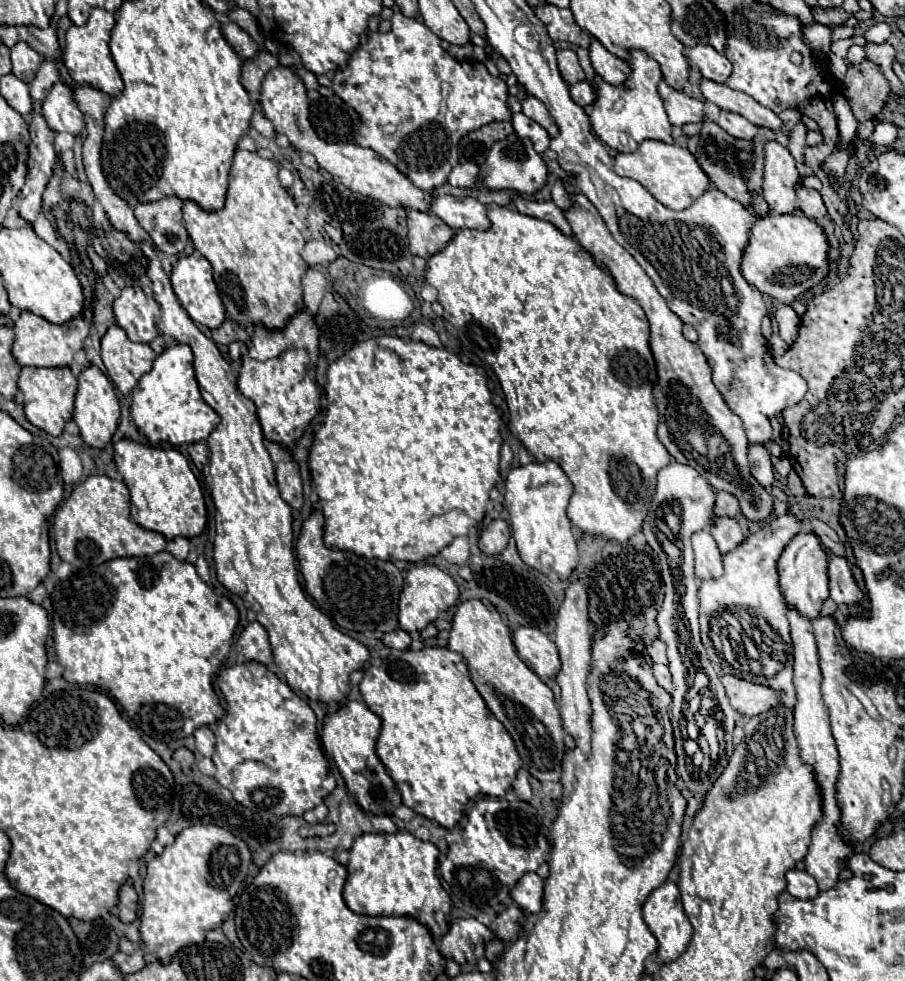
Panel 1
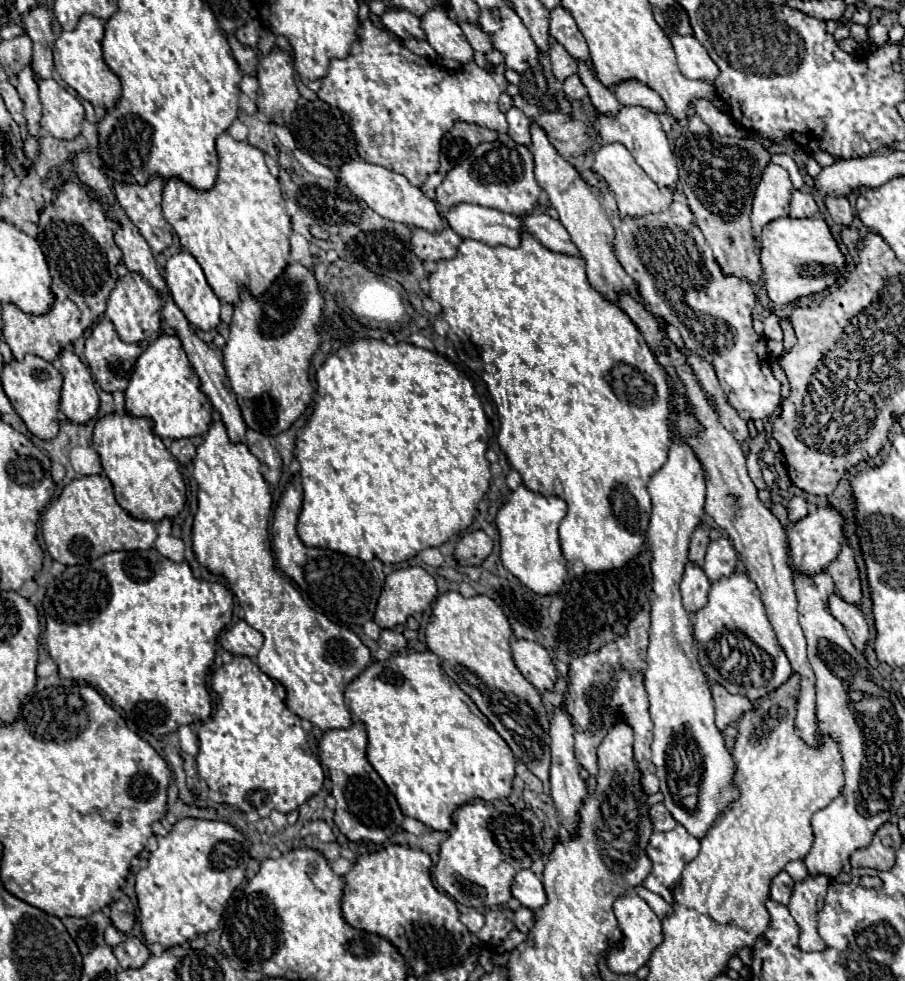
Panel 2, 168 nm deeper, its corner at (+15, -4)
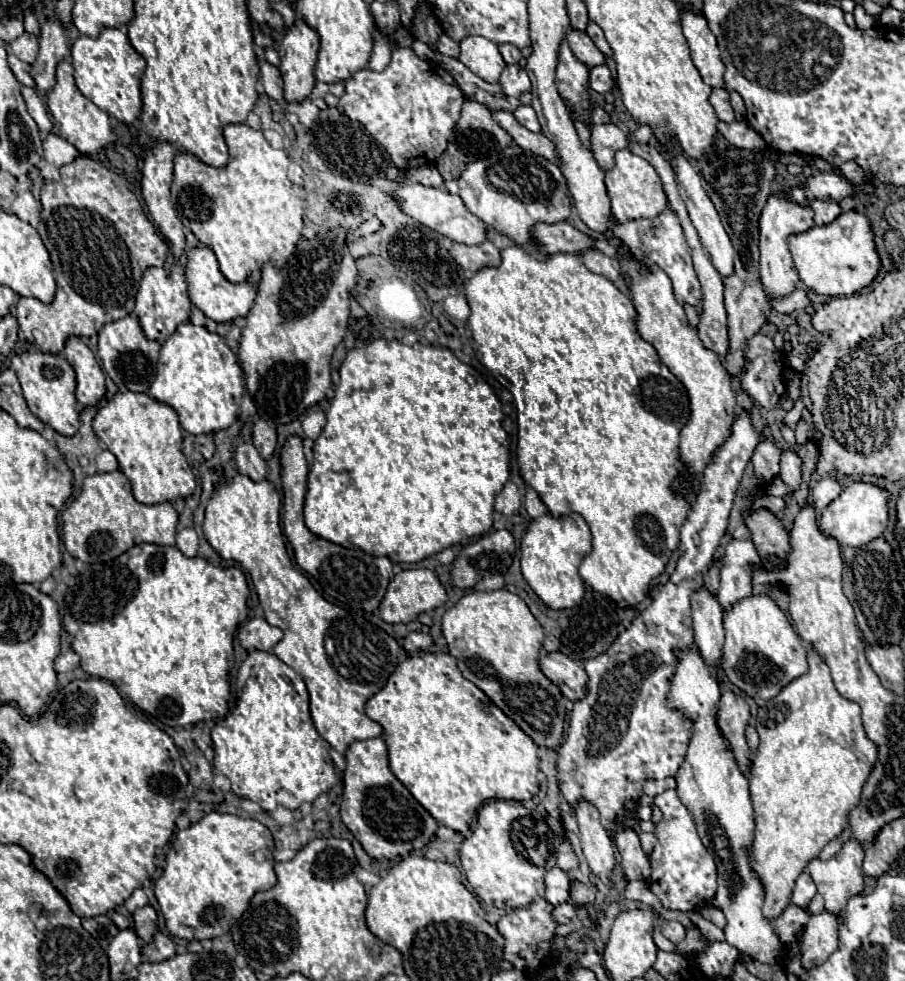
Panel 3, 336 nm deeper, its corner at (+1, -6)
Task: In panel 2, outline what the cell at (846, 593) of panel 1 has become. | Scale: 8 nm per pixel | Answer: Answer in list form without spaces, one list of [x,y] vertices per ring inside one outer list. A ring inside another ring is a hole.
[[[838,592],[830,594],[828,598],[828,608],[830,608],[830,614],[844,624],[852,644],[862,652],[862,648],[866,646],[868,642],[868,624],[864,620],[864,614],[862,610],[856,606],[856,604],[850,604],[846,602]]]

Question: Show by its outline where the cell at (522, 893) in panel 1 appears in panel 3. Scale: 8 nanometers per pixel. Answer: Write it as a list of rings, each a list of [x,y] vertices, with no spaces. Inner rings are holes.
[[[554,866],[546,874],[546,900],[552,906],[558,906],[558,904],[564,904],[570,900],[570,878],[558,866]]]

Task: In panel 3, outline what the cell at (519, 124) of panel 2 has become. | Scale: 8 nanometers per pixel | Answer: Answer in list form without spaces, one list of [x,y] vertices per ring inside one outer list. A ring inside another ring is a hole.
[[[520,104],[512,114],[514,114],[516,122],[522,124],[524,128],[528,128],[530,132],[540,132],[540,124],[538,124],[538,118],[536,118],[536,112],[532,106]]]

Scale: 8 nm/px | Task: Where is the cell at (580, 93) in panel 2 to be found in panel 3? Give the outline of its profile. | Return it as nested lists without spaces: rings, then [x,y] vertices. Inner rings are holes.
[[[606,64],[590,68],[590,88],[592,90],[606,94],[606,92],[612,90],[612,84],[614,84],[614,80],[612,80],[612,74],[610,74]]]

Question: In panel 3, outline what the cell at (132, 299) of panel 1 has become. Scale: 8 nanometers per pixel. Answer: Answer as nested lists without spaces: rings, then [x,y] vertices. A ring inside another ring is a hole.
[[[148,268],[142,276],[138,294],[136,294],[136,316],[140,318],[140,326],[148,340],[158,340],[160,344],[174,334],[176,326],[188,322],[192,302],[188,298],[188,282],[186,276],[172,268]]]

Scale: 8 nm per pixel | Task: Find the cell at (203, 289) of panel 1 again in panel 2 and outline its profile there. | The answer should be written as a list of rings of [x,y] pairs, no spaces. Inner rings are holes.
[[[180,252],[166,262],[164,270],[166,270],[166,284],[170,288],[170,294],[172,294],[174,302],[178,304],[178,308],[186,314],[188,322],[204,332],[214,330],[220,322],[220,300],[208,286],[204,272],[202,272],[200,264],[196,262],[196,258],[190,252]]]

